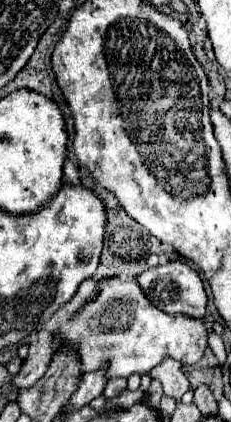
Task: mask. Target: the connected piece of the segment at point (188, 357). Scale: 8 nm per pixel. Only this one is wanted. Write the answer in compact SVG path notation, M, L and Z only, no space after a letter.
M116 278L108 280L102 284L100 294L88 302L86 306L82 306L78 312L72 314L72 318L68 320L68 324L58 328L58 334L62 338L62 342L72 344L80 358L82 358L82 372L92 372L98 366L102 366L104 362L108 362L108 378L114 376L130 376L130 374L148 374L154 366L162 364L166 358L176 358L182 364L196 364L204 350L206 350L206 340L208 340L208 332L202 324L202 320L196 318L188 318L184 314L166 314L158 308L154 308L148 298L144 298L140 286L136 286L136 282L118 282Z

